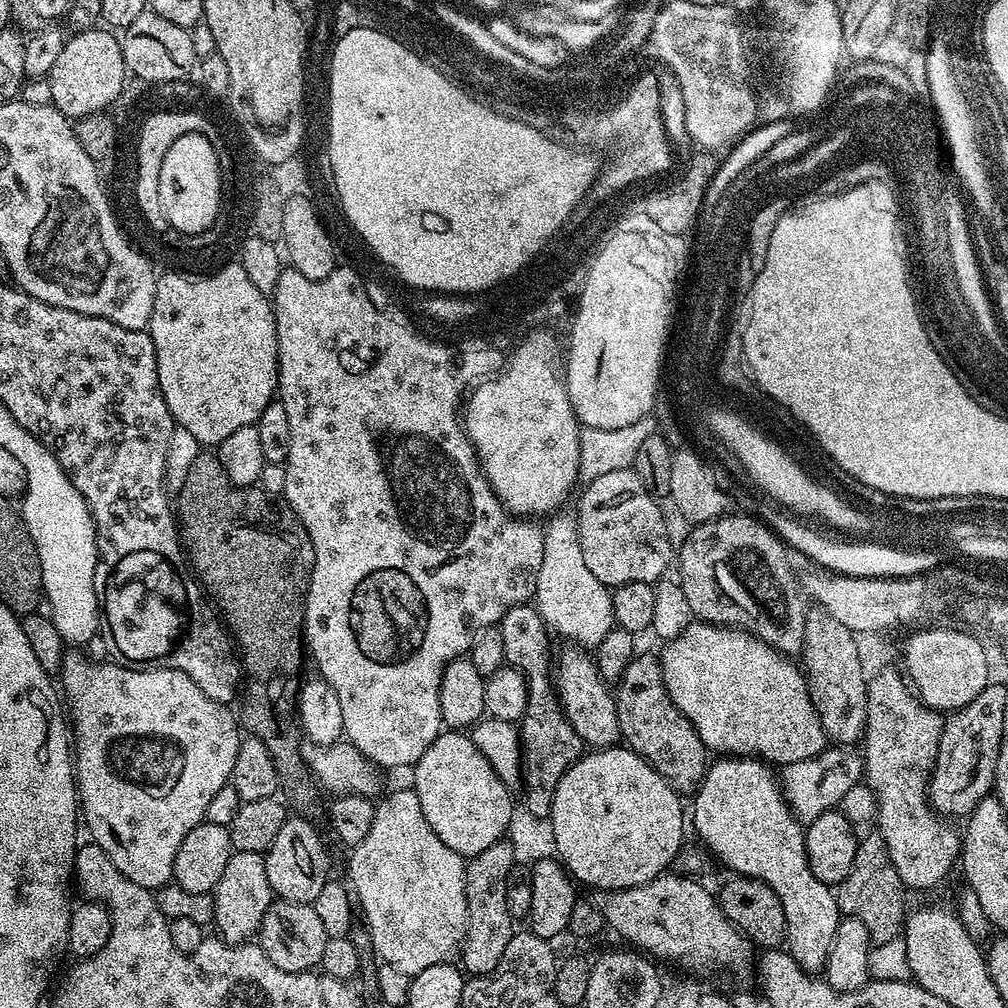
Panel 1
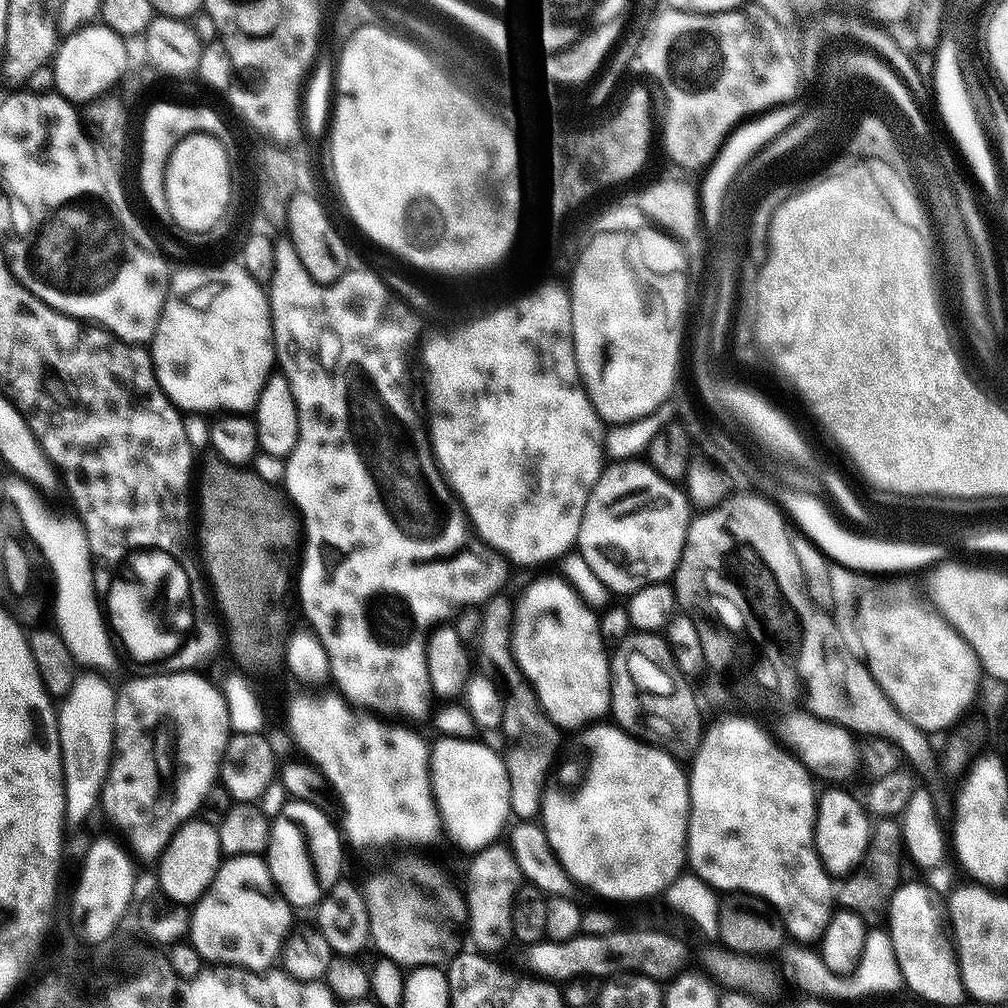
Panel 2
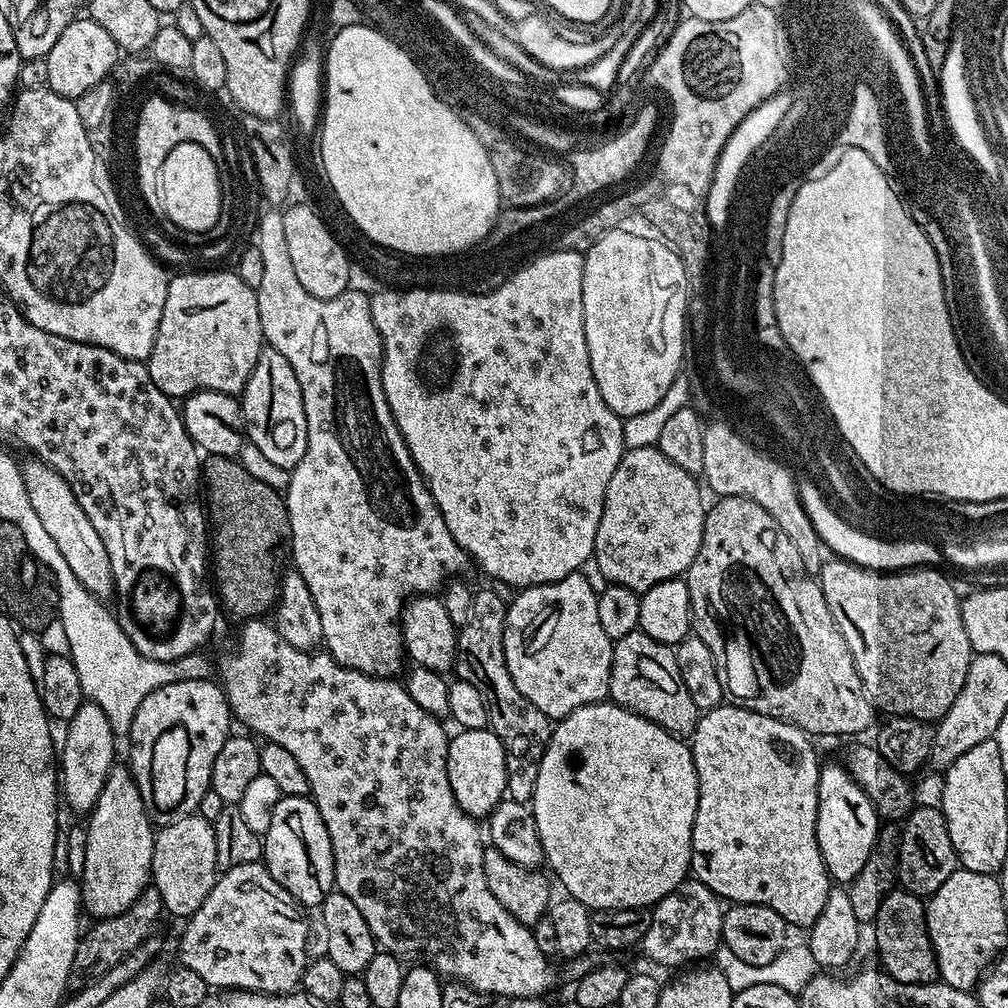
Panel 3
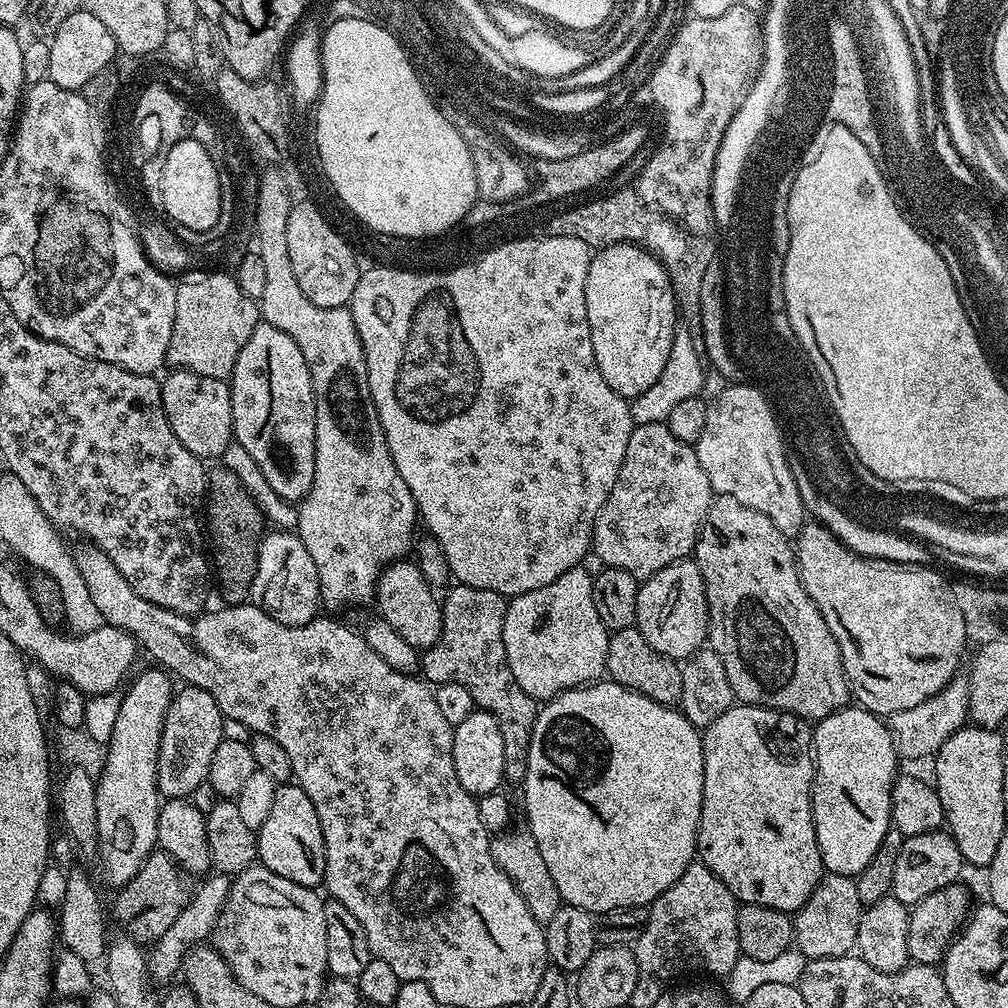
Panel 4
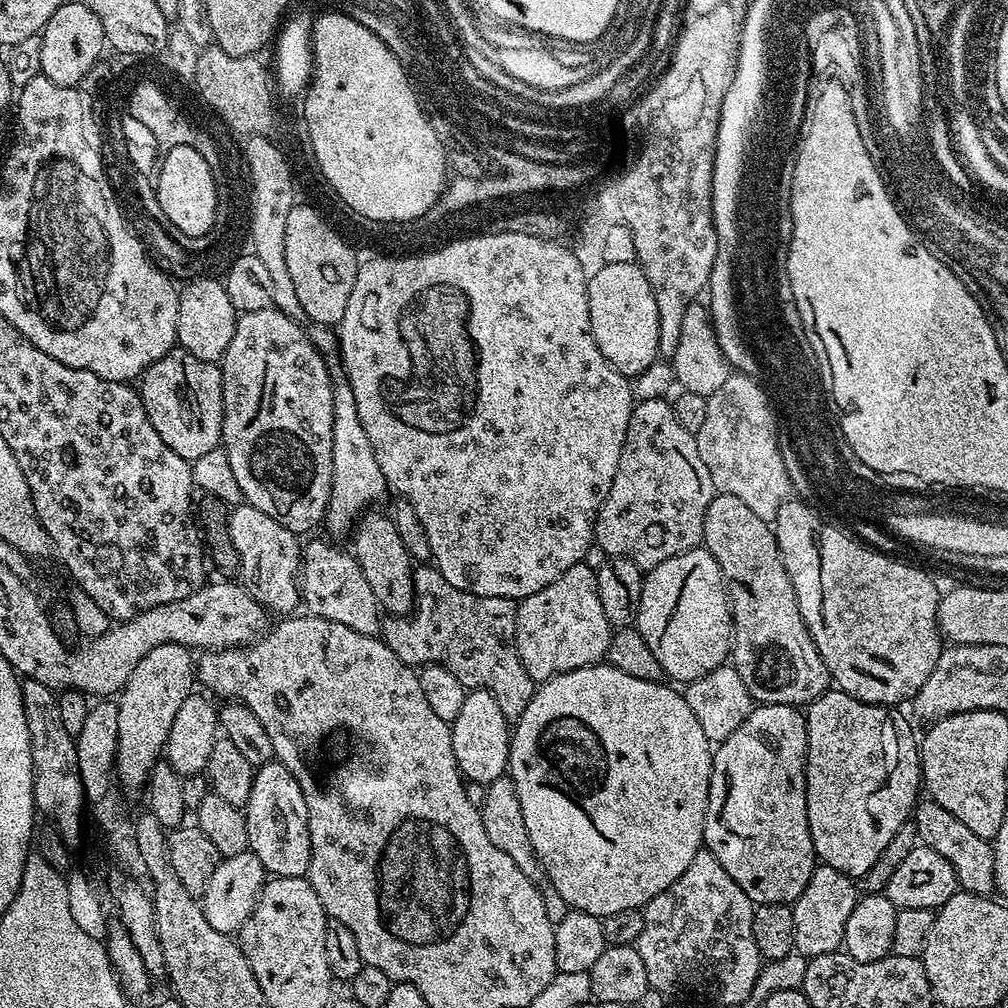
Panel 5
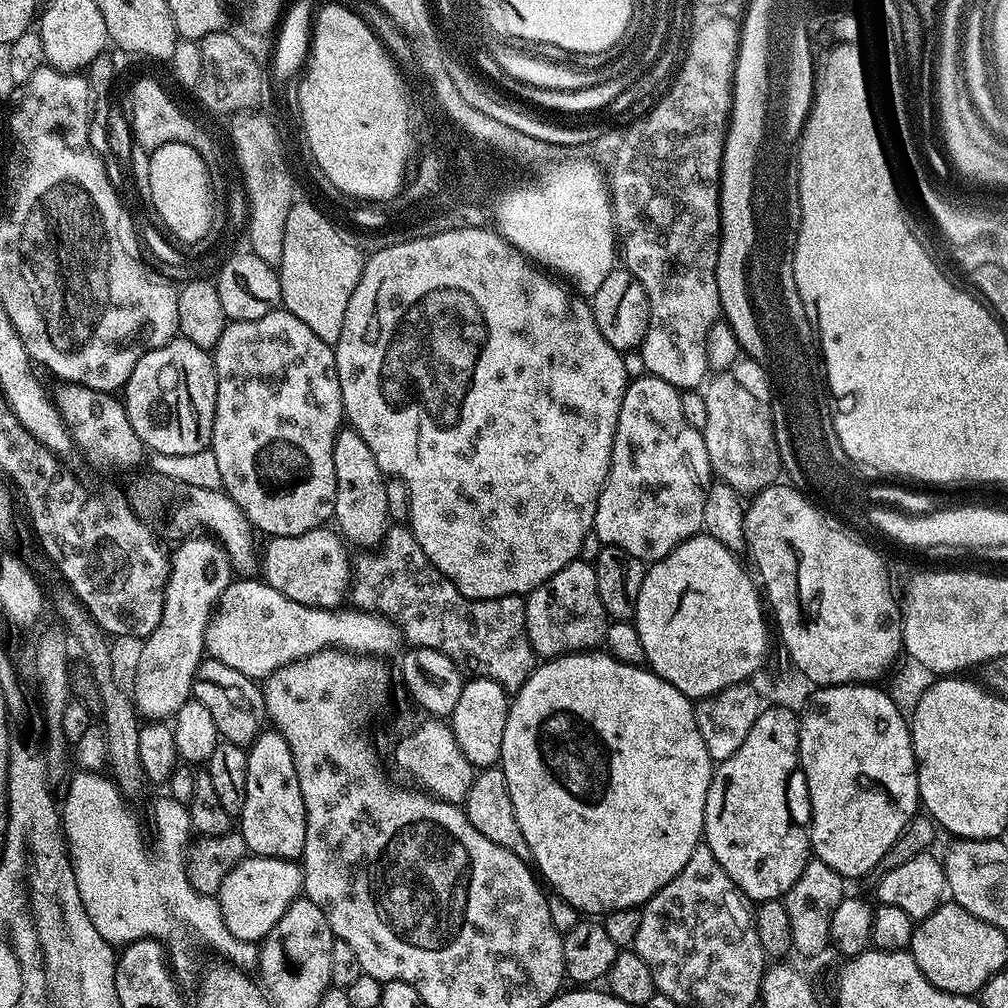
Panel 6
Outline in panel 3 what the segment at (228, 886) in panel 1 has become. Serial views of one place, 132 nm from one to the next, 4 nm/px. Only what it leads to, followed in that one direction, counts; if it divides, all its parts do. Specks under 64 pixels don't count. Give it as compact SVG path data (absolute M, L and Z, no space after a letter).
M263 863L242 864L233 868L223 869L216 877L216 884L210 890L210 894L206 894L204 901L196 907L196 913L187 917L184 933L180 936L180 960L179 963L183 967L195 970L203 980L216 990L249 990L253 992L266 992L269 994L283 994L291 992L304 979L304 968L308 965L310 953L308 953L308 928L300 921L301 905L297 904L295 898L286 890L282 890L282 886L278 886L278 882L274 882L274 878L269 874Z

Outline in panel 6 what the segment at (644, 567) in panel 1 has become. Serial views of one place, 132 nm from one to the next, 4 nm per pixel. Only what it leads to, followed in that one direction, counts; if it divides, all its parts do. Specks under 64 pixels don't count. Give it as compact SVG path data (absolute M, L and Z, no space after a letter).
M645 374L629 379L622 410L618 410L618 426L614 430L612 465L608 467L608 479L600 490L592 532L601 545L613 544L645 562L661 560L682 541L703 529L704 493L713 480L703 431L686 422L678 389L657 376Z

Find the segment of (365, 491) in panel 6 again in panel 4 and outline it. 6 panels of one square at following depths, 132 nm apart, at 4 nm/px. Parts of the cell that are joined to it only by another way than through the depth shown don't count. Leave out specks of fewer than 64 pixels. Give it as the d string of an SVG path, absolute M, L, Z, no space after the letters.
M401 558L392 561L381 572L374 589L374 604L380 607L379 619L394 626L394 634L406 638L410 646L418 650L427 650L438 642L442 634L442 614L444 613L437 593L422 578L420 567L411 559Z

